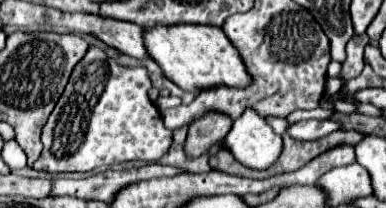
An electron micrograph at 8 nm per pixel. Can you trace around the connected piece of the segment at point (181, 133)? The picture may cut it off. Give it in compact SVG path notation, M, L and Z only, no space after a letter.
M183 126L182 128L177 128L176 129L176 136L174 136L174 130L172 131L173 133L173 143L172 146L174 146L174 140L176 140L176 154L180 156L180 154L184 154L184 158L186 158L186 168L180 168L184 170L187 173L205 173L205 172L190 172L188 170L188 166L190 166L190 160L196 160L196 158L190 158L186 156L186 153L184 152L184 143L186 141L187 137L187 126Z

